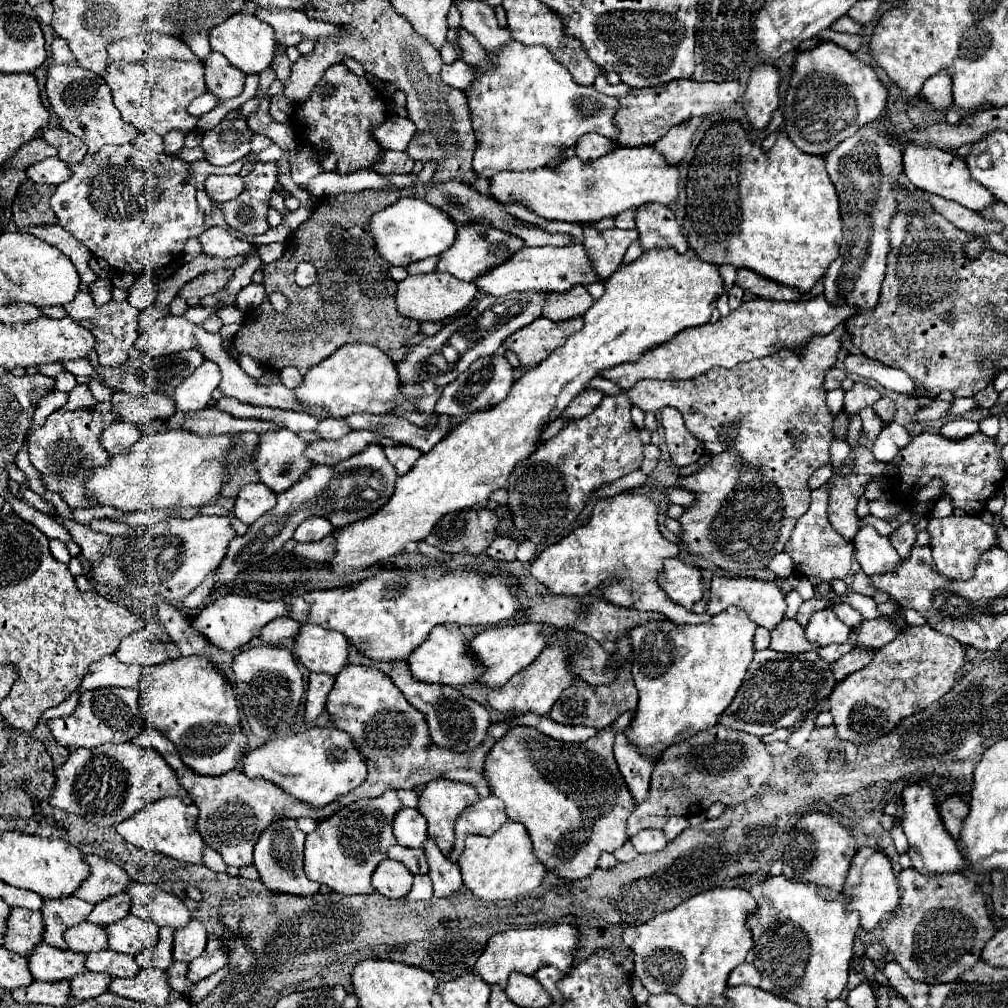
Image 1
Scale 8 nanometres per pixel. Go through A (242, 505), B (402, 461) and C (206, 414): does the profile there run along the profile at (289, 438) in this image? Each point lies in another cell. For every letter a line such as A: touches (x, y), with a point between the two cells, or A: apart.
A: touches (269, 487)
B: apart
C: touches (271, 429)

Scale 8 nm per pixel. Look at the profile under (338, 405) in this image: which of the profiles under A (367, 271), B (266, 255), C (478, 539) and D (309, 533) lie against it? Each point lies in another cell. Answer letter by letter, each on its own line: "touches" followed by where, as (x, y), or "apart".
A: touches (342, 346)
B: apart
C: apart
D: apart

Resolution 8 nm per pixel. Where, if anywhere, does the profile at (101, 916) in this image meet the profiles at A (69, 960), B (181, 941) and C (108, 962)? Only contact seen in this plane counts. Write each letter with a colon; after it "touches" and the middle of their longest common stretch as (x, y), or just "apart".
A: apart
B: apart
C: apart

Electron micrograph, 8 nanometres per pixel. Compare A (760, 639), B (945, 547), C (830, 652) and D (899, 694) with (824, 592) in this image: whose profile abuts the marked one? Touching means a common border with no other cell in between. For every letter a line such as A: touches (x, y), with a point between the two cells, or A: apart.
A: apart
B: apart
C: apart
D: apart

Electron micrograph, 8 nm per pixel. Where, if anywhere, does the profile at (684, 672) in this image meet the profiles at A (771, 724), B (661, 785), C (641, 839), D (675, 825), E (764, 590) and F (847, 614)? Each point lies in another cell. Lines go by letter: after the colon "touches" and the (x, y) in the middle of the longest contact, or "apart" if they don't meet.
A: touches (738, 688)
B: touches (684, 738)
C: apart
D: apart
E: touches (739, 608)
F: apart

